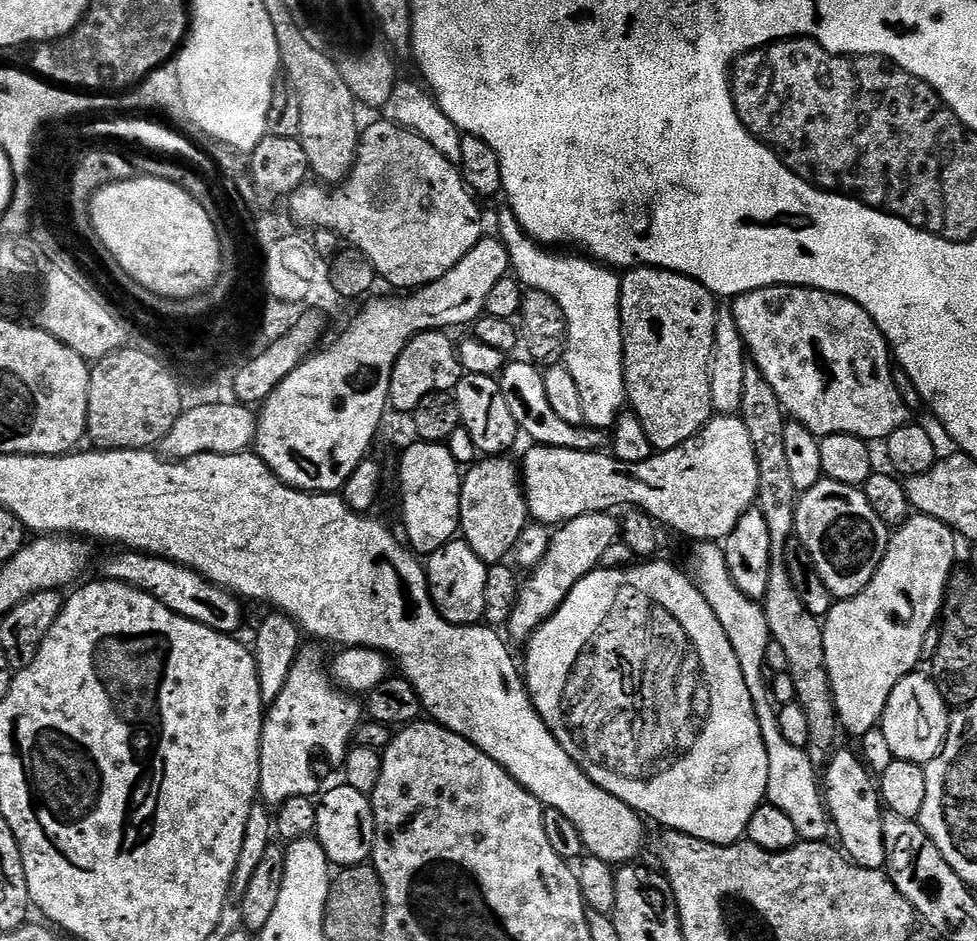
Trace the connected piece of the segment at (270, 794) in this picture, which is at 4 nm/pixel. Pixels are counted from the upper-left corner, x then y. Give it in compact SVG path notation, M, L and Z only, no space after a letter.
M308 646L301 647L300 652L296 655L294 666L290 670L290 678L286 678L286 686L282 686L282 694L278 694L278 698L267 709L264 717L264 729L262 730L262 738L260 739L260 791L259 799L268 806L279 806L282 802L286 802L286 798L294 798L295 796L319 797L322 792L320 788L320 776L324 776L328 772L328 768L339 769L344 763L344 759L348 757L348 750L353 743L356 728L362 723L362 704L360 704L355 695L349 694L336 687L331 675L326 671L326 664L320 661L320 656L314 649Z

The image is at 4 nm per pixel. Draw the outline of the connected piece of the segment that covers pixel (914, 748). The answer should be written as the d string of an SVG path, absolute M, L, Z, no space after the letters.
M917 670L894 686L878 727L882 734L886 734L892 757L926 766L944 748L944 739L948 736L950 705L942 698L931 675L924 673L923 676L922 672Z

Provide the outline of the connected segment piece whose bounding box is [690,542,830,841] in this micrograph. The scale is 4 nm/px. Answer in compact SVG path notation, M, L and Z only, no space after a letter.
M697 543L693 548L696 549L692 552L690 572L694 583L706 602L710 602L714 618L722 622L722 630L726 630L726 638L730 638L730 646L734 646L738 666L742 666L742 678L746 678L746 686L750 686L750 698L754 702L762 738L766 742L766 758L770 758L767 803L782 810L782 814L786 814L790 822L794 822L794 830L801 841L827 841L828 832L830 836L830 817L824 806L817 765L810 762L805 749L790 746L790 742L786 742L782 726L778 726L777 705L766 687L766 646L773 643L763 607L742 594L738 586L734 586L734 578L730 578L730 570L726 566L724 549L719 543Z

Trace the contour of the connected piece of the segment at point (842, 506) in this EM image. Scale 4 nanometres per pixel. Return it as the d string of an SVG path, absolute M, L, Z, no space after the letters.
M821 478L810 490L799 493L794 536L814 558L814 566L833 597L848 600L867 586L886 554L889 535L890 529L874 514L860 488Z

